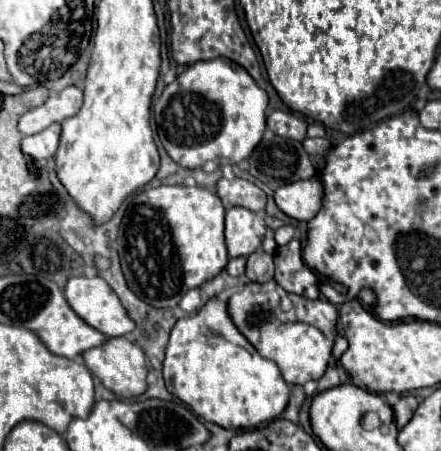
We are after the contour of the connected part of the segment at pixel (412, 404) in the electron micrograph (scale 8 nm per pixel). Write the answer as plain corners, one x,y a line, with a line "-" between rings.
403,395
399,397
399,401
393,405
393,413
395,413
395,423
397,429
403,429
407,425
407,421
411,419
415,407
421,403
421,397
417,395

